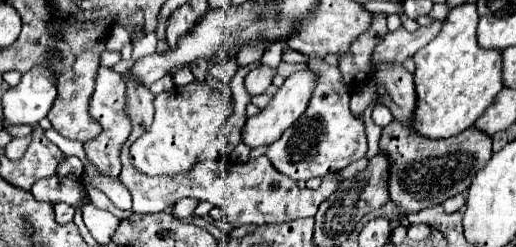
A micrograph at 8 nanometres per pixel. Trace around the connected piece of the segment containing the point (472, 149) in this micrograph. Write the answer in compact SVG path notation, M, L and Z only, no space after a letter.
M392 121L382 129L380 151L390 161L390 201L398 205L402 217L440 205L446 199L464 193L466 187L470 187L474 175L492 157L492 139L476 127L470 127L462 131L462 135L454 135L450 139L426 139L408 131L402 127L402 123Z

